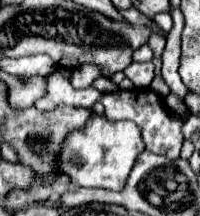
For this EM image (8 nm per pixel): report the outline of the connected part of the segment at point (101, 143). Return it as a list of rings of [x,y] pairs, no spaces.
[[[91,112],[91,118],[79,128],[65,136],[61,150],[57,152],[57,170],[67,174],[73,182],[83,188],[105,188],[121,190],[127,182],[127,174],[135,164],[137,156],[145,150],[141,130],[129,120],[107,120]]]

